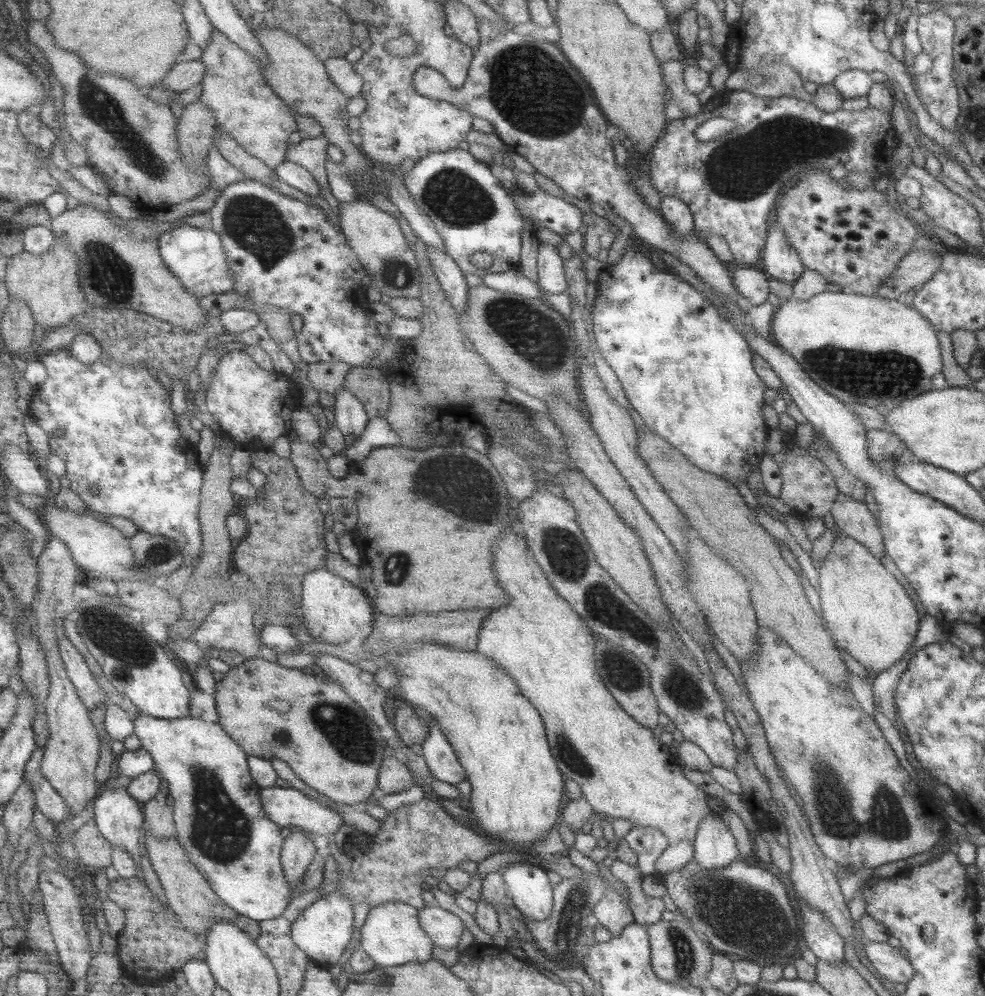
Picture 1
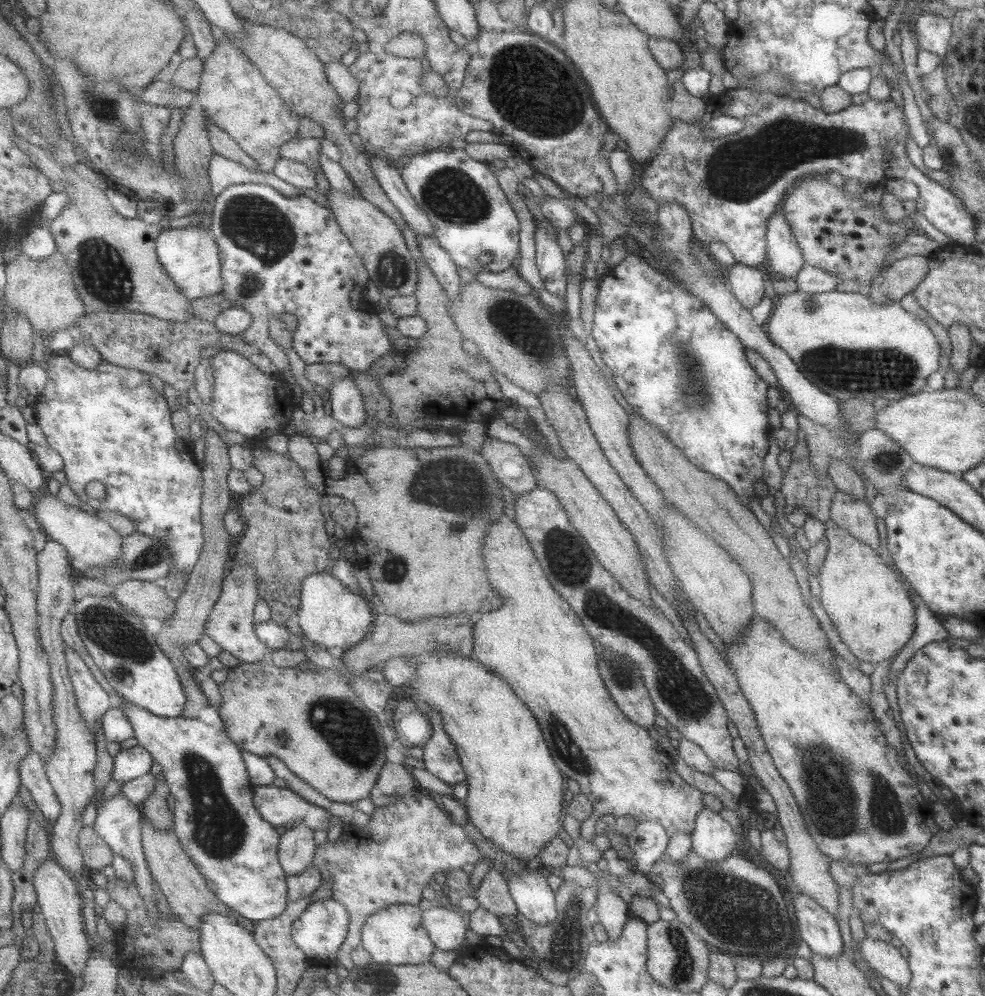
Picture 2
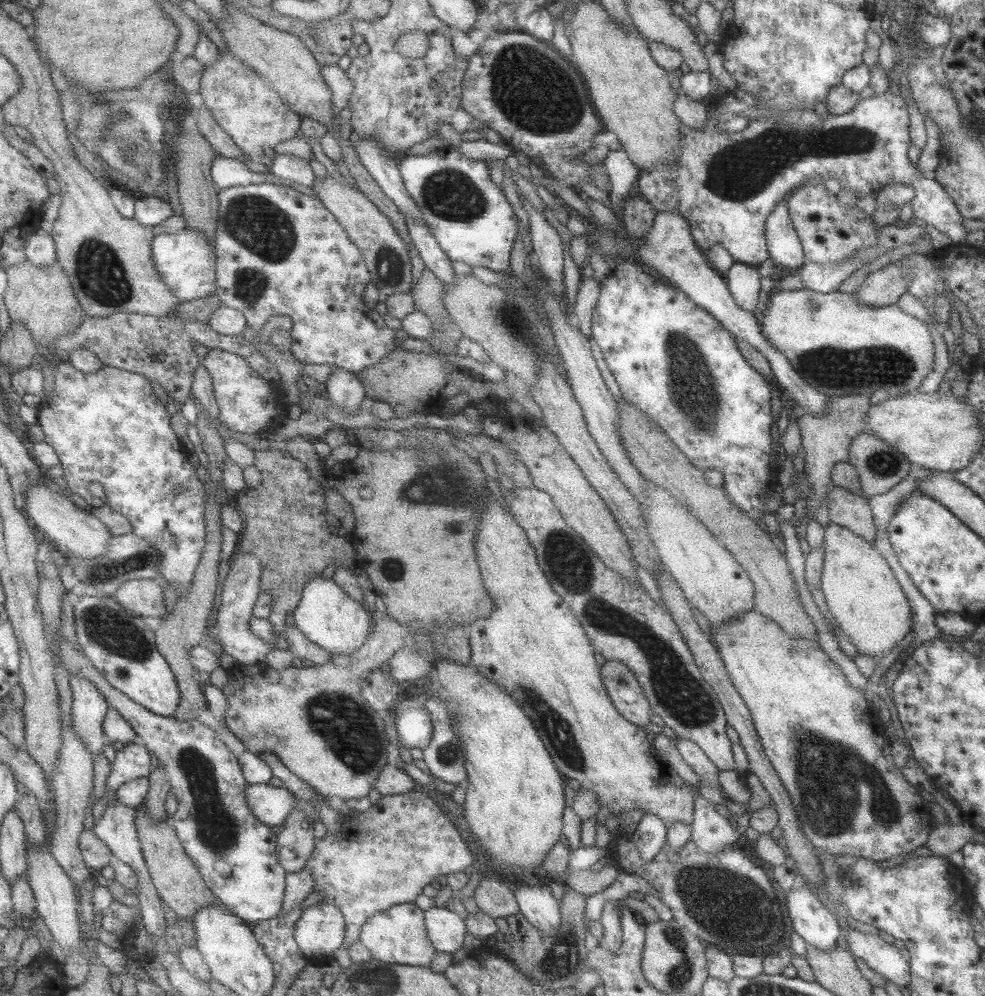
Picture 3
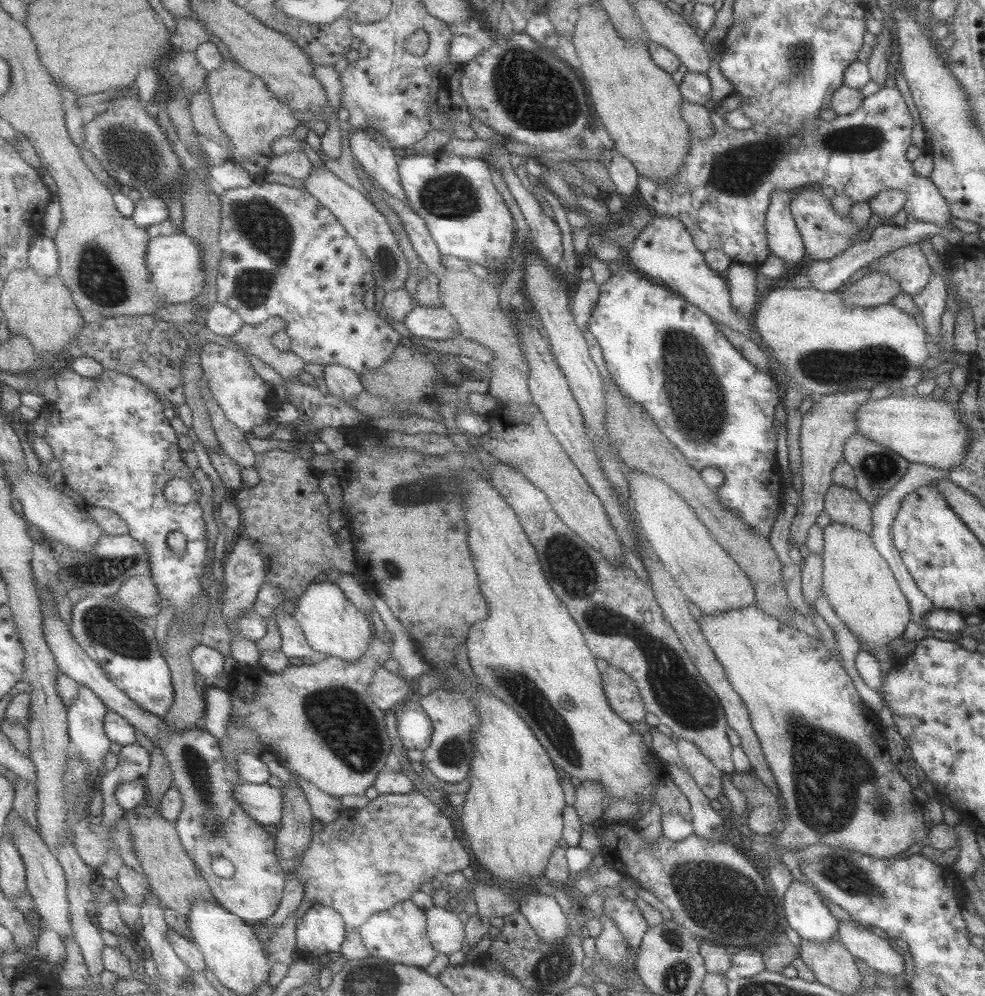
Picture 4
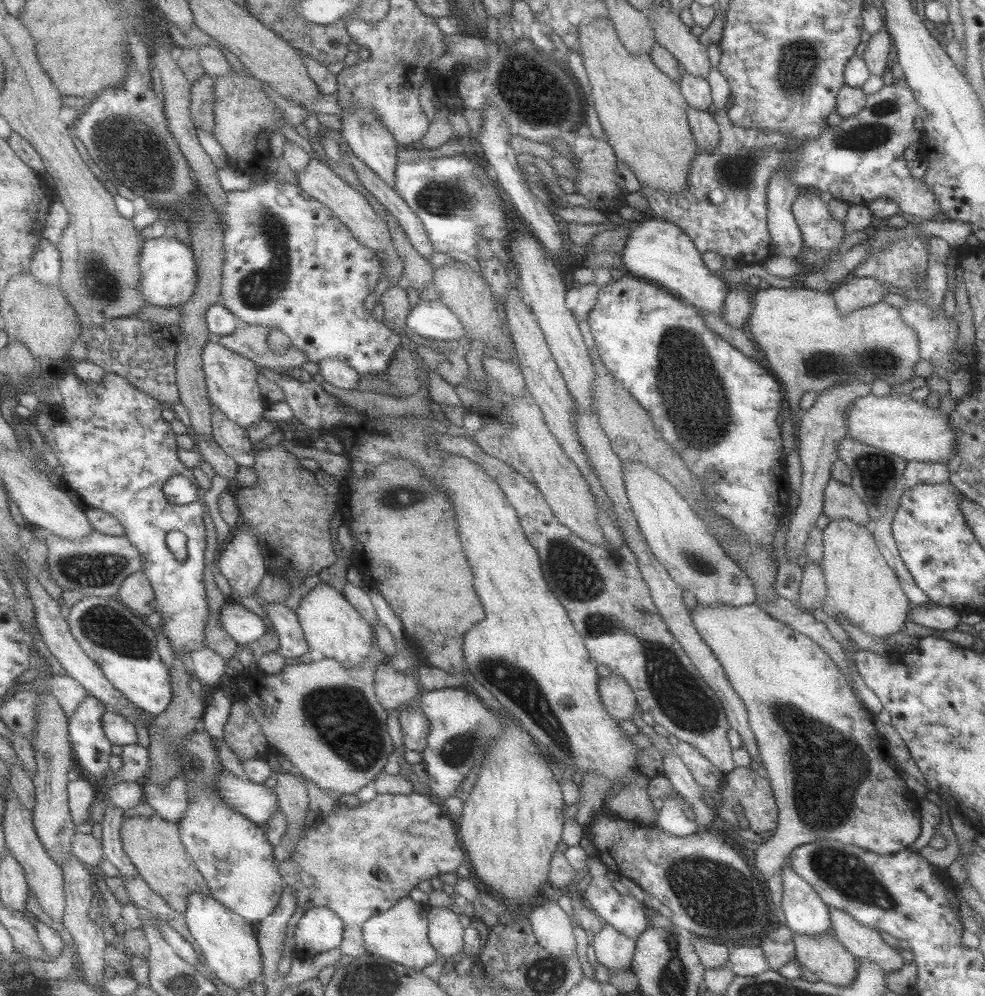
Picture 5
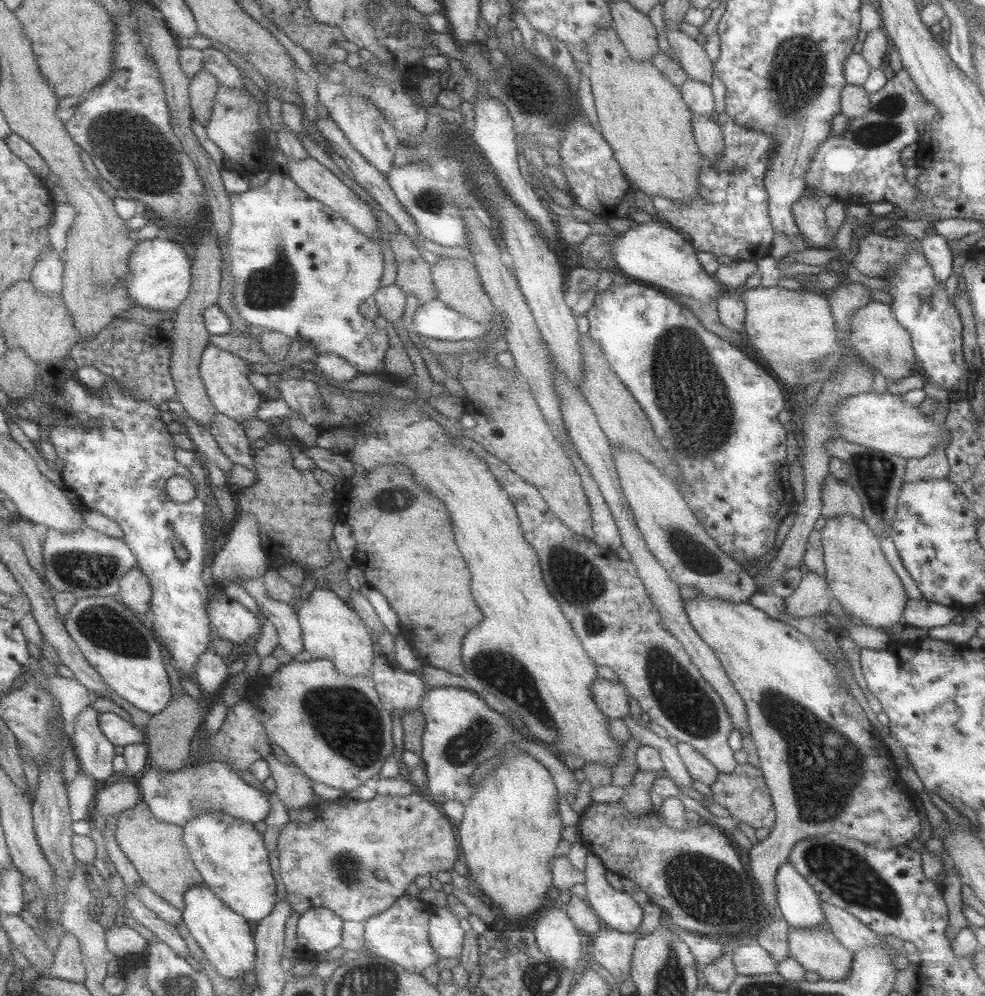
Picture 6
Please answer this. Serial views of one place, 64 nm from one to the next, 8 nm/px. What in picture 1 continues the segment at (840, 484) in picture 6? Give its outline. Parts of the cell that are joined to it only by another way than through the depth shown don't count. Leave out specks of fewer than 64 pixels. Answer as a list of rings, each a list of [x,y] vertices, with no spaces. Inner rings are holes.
[[[838,493],[829,511],[835,525],[845,536],[863,544],[875,558],[880,559],[886,554],[877,520],[867,509],[865,502]]]

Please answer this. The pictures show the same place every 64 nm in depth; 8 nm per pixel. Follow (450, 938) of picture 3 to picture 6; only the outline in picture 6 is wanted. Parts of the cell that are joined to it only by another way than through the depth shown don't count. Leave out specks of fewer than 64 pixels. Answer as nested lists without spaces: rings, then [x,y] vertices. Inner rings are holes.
[[[448,906],[435,908],[430,920],[430,939],[440,958],[461,957],[465,937],[466,932],[461,928],[459,918]]]

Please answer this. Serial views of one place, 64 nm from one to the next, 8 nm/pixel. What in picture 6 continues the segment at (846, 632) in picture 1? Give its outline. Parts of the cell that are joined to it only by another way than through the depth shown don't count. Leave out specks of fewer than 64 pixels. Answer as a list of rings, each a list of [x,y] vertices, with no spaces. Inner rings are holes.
[[[835,514],[826,519],[820,539],[827,589],[844,612],[859,618],[863,627],[879,632],[890,631],[893,624],[902,621],[901,612],[908,598],[899,576],[883,556],[878,536],[855,516]]]

